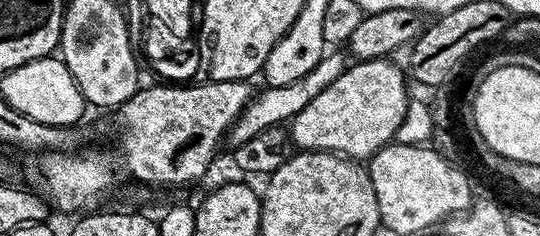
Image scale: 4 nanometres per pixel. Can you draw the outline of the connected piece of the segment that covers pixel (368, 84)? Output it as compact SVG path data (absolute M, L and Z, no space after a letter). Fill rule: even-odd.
M382 58L379 60L363 60L360 62L353 62L346 67L343 74L339 74L339 78L335 78L335 82L331 82L331 86L327 86L327 90L323 90L323 94L318 94L310 104L303 106L303 110L299 110L299 114L293 117L291 121L291 140L298 149L307 152L335 152L346 158L368 158L384 146L390 143L396 137L400 124L404 122L405 111L408 109L408 104L411 99L411 93L405 89L405 80L407 76L402 69L389 58Z

